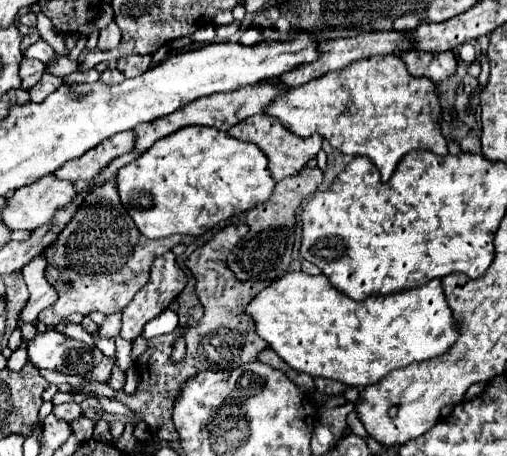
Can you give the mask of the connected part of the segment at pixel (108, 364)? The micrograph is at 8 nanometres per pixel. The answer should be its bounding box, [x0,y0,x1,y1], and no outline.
[85,358,113,382]

